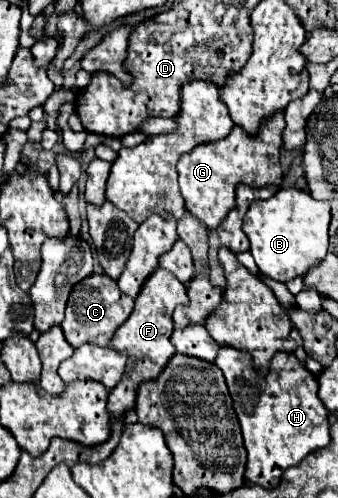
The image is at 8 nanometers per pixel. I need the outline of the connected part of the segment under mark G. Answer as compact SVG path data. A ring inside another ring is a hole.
M278 112L274 114L274 118L264 122L256 136L248 136L242 128L234 126L226 138L214 144L200 144L198 148L194 148L194 152L182 156L182 160L178 162L178 184L186 200L186 210L208 230L216 230L228 216L228 212L236 206L234 198L238 184L246 184L250 188L280 186L284 174L278 158L284 126L284 114Z

